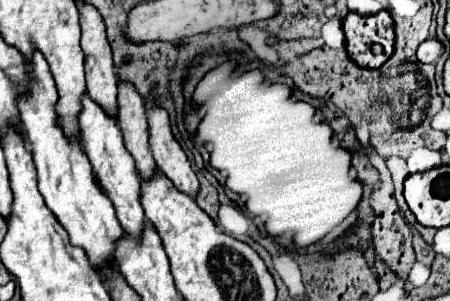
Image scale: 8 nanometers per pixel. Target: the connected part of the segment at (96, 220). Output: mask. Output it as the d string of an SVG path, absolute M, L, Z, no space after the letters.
M34 52L34 70L28 70L30 76L30 94L18 100L22 128L32 146L34 164L38 170L38 188L46 200L46 206L52 210L56 220L64 226L70 236L70 244L78 246L86 252L88 262L96 272L106 266L116 266L116 242L124 236L122 226L114 214L114 206L110 204L108 196L104 196L102 188L98 186L92 166L88 162L82 144L68 142L58 126L56 116L56 100L58 90L50 68L40 52Z

